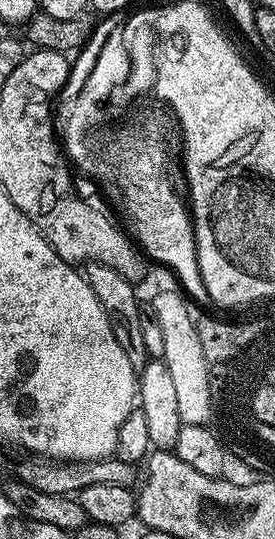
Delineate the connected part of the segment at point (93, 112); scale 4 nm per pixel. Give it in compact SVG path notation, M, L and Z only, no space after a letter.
M116 28L105 40L96 58L96 67L85 80L68 114L64 134L62 130L62 142L71 165L77 171L80 169L82 173L89 174L104 189L106 197L117 198L116 206L124 217L123 225L142 247L143 253L151 261L153 258L169 266L181 282L179 285L183 293L193 303L207 303L206 284L200 278L196 259L190 206L185 195L180 194L180 170L176 170L176 129L171 114L138 112L132 114L124 126L100 126L100 118L104 118L104 113L110 108L103 98L119 81L121 72L127 70L126 50L124 31Z

